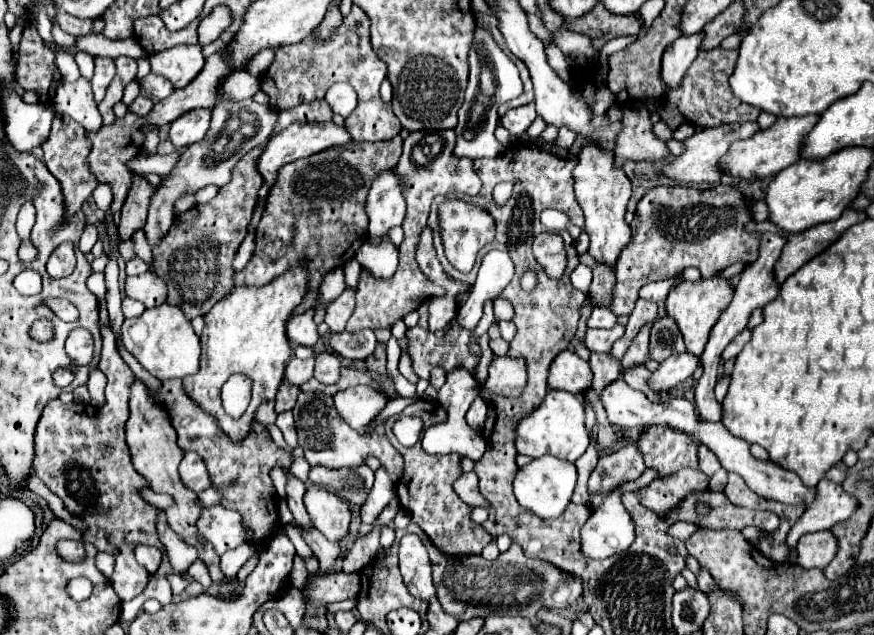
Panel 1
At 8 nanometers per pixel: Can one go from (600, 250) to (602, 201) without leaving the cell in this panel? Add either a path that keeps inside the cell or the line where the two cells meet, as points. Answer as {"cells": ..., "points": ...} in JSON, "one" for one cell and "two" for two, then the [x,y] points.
{"cells":"one","points":[[596,251]]}

